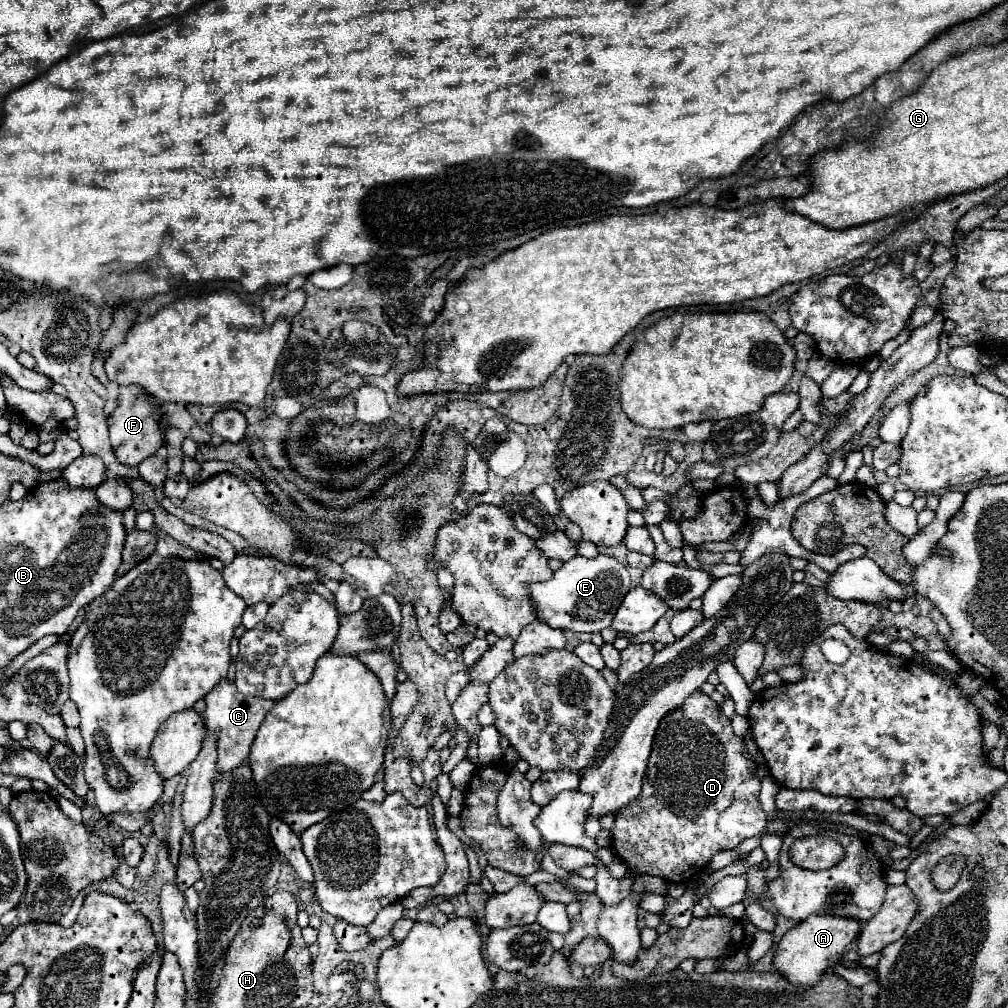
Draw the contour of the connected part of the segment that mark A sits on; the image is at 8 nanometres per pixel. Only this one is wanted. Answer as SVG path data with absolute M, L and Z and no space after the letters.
M814 914L808 920L800 922L796 928L788 930L780 944L776 946L774 956L774 968L788 978L788 982L794 984L816 984L820 976L838 962L838 958L848 950L848 946L854 944L862 930L862 922L856 922L854 918L836 918L830 914Z

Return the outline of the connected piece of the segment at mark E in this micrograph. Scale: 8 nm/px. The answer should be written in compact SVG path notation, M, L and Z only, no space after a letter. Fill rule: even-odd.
M598 554L596 558L574 556L564 562L560 570L554 572L552 580L530 586L532 600L538 604L538 620L550 624L552 628L572 630L572 632L602 632L610 626L624 594L630 590L628 568L608 554Z

